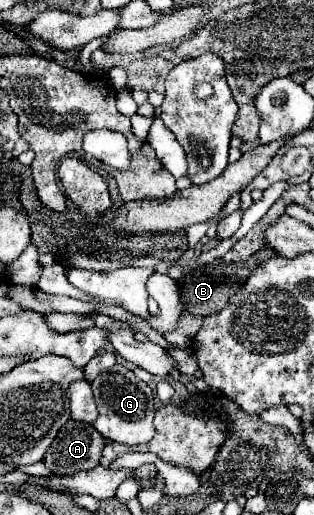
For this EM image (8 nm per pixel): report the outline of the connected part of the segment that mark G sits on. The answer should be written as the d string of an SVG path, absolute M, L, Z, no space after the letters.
M122 364L112 366L110 370L100 372L100 376L92 382L94 400L98 406L98 418L94 422L94 428L110 442L120 442L128 446L136 446L142 442L148 442L154 436L154 392L152 388L138 380L134 372Z

